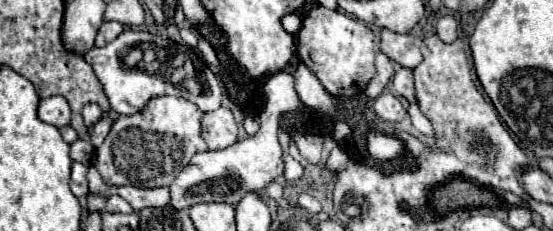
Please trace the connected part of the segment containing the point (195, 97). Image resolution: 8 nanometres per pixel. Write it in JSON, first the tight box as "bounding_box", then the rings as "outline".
{"bounding_box":[83,31,221,115],"outline":[[[123,31],[113,43],[101,49],[89,49],[83,59],[95,69],[99,81],[103,83],[111,109],[121,115],[135,115],[149,99],[161,95],[185,97],[201,111],[219,109],[221,87],[215,73],[197,53],[187,53],[187,47],[177,45],[171,39],[143,31]]]}

